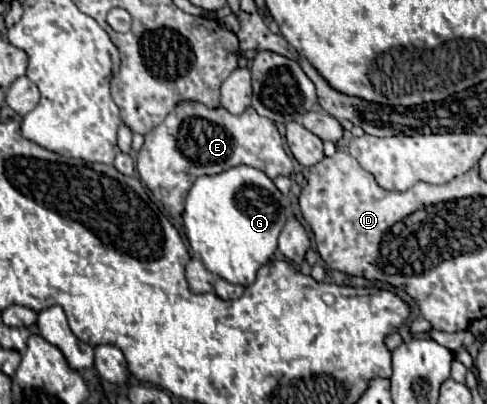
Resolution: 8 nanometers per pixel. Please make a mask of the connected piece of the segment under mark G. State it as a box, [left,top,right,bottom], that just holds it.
[182,165,288,287]

